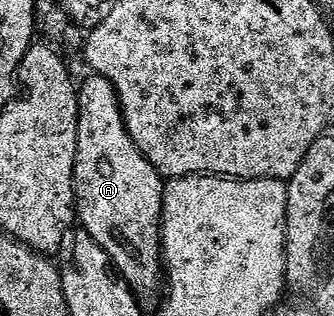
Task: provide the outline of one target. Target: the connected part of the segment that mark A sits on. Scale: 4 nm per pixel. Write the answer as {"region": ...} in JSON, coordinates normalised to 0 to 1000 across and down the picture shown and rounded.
{"region":[[[266,237],[266,253],[237,269],[234,301],[240,310],[240,370],[234,373],[234,462],[228,465],[228,544],[216,554],[216,589],[228,598],[228,677],[249,731],[275,753],[278,772],[302,785],[323,807],[326,826],[341,839],[344,858],[356,864],[374,899],[407,927],[410,940],[455,937],[467,924],[467,908],[485,899],[485,775],[479,769],[479,715],[491,677],[491,585],[467,532],[416,481],[401,462],[401,449],[383,430],[383,415],[371,396],[371,364],[359,358],[359,316],[347,307],[347,288],[326,253],[302,241]]]}

